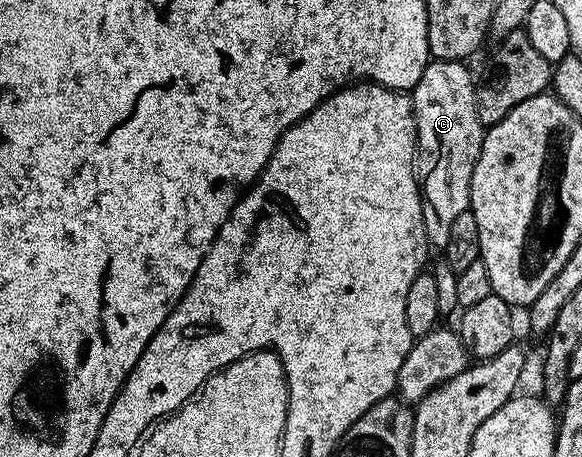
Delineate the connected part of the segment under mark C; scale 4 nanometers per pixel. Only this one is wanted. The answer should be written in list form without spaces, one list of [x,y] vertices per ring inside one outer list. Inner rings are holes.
[[[435,60],[423,67],[412,89],[414,125],[418,128],[416,175],[422,194],[426,239],[445,249],[452,222],[470,207],[472,170],[480,158],[484,125],[476,110],[476,76],[461,60]]]

